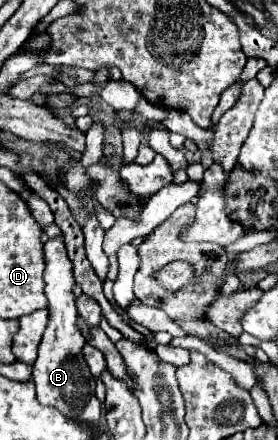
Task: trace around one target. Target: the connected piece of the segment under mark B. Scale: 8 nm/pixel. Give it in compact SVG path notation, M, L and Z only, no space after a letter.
M62 236L44 242L44 258L46 258L44 282L46 282L50 322L38 346L38 358L32 370L32 380L36 384L36 398L44 406L60 408L66 416L72 416L74 420L80 420L84 424L96 424L100 422L100 402L94 394L96 378L92 376L82 354L86 340L78 328L78 308L76 308L76 296L72 292L76 280L72 274L72 262L68 258Z

